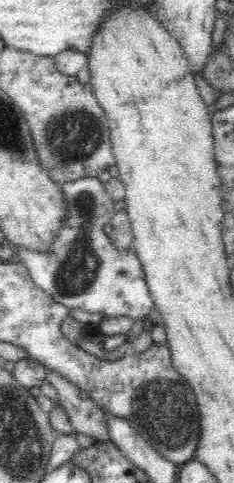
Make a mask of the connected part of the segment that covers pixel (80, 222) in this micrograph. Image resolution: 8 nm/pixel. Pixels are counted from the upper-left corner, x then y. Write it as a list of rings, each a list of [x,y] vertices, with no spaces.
[[[95,177],[75,179],[61,184],[60,188],[68,206],[68,217],[63,221],[55,242],[52,242],[44,253],[28,250],[28,248],[18,248],[19,259],[26,266],[34,285],[69,311],[82,310],[98,313],[107,318],[122,316],[134,320],[139,318],[147,320],[154,303],[146,286],[140,260],[132,247],[129,250],[118,250],[112,246],[108,238],[108,228],[112,216],[116,213],[115,201],[106,193],[102,182]]]

